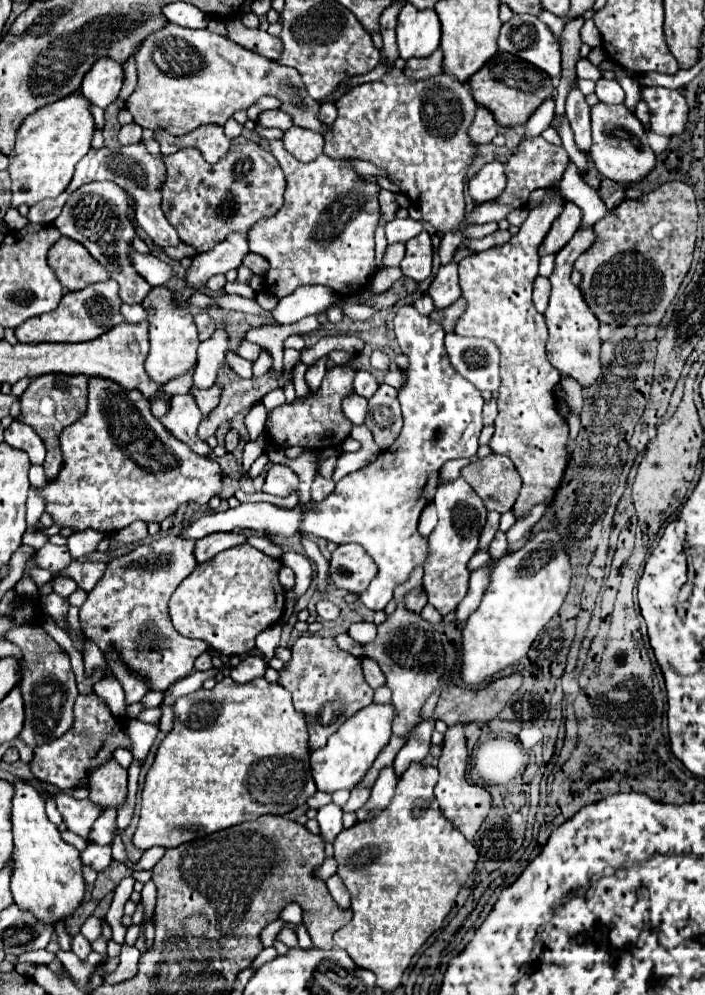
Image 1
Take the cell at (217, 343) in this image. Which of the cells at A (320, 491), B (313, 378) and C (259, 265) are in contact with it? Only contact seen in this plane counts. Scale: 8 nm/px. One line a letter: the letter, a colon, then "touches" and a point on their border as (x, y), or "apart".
A: apart
B: apart
C: apart

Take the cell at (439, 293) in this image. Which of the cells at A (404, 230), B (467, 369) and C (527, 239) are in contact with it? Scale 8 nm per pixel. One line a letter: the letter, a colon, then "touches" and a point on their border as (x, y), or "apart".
A: apart
B: apart
C: touches (458, 279)

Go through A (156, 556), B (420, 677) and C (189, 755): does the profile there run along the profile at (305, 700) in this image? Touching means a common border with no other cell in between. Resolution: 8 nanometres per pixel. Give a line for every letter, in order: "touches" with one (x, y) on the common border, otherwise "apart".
A: apart
B: touches (345, 649)
C: touches (298, 710)

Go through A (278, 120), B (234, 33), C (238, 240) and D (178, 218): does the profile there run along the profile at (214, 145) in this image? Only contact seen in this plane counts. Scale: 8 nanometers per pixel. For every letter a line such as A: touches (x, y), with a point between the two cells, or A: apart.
A: apart
B: apart
C: apart
D: touches (201, 153)

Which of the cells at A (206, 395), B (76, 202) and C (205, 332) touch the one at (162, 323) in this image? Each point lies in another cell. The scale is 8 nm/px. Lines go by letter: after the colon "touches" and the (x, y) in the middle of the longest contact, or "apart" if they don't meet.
A: apart
B: touches (147, 295)
C: touches (196, 329)

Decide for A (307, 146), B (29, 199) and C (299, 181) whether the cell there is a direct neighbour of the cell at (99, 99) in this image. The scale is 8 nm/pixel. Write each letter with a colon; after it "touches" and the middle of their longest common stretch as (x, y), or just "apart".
A: apart
B: touches (84, 97)
C: apart

